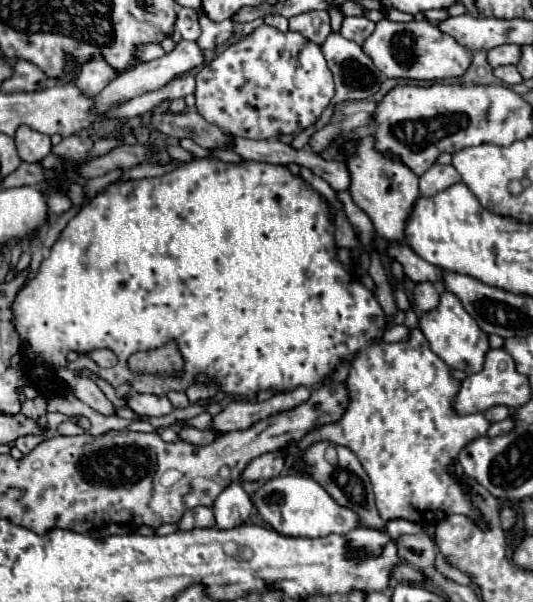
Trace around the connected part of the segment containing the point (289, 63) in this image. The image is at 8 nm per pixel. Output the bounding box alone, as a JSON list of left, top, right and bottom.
[195,25,335,139]

